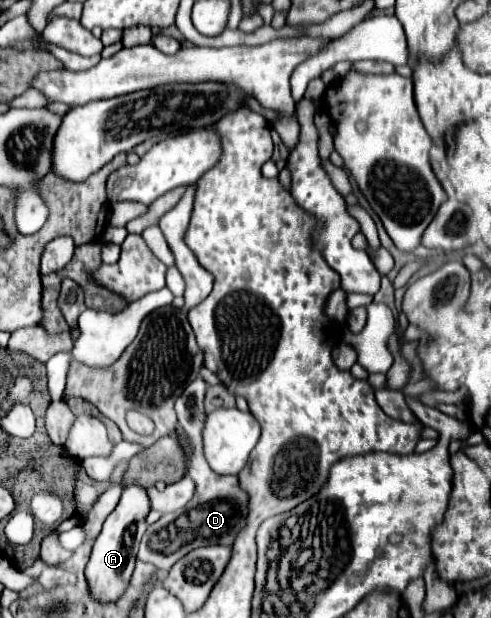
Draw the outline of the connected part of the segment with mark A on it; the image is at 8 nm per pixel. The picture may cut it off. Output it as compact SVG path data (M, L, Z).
M128 481L124 485L120 503L104 521L104 527L94 543L92 557L86 565L86 579L96 599L100 601L118 599L118 595L122 595L122 591L128 587L130 575L134 571L140 539L148 529L148 523L146 523L148 513L150 513L150 497L148 497L146 487L142 487L138 481Z

